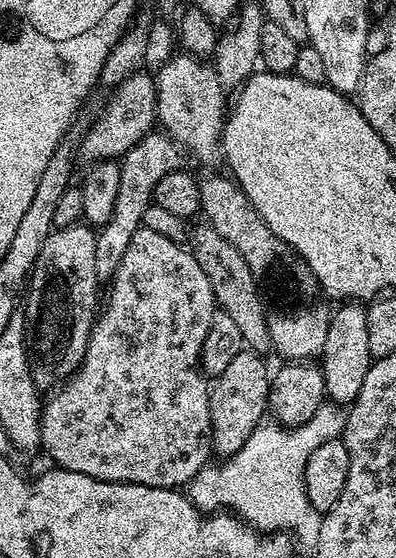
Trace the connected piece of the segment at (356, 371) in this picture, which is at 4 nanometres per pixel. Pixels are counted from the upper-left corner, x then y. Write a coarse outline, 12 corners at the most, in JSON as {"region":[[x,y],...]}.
{"region":[[366,306],[330,315],[320,369],[327,399],[360,396],[372,359]]}

